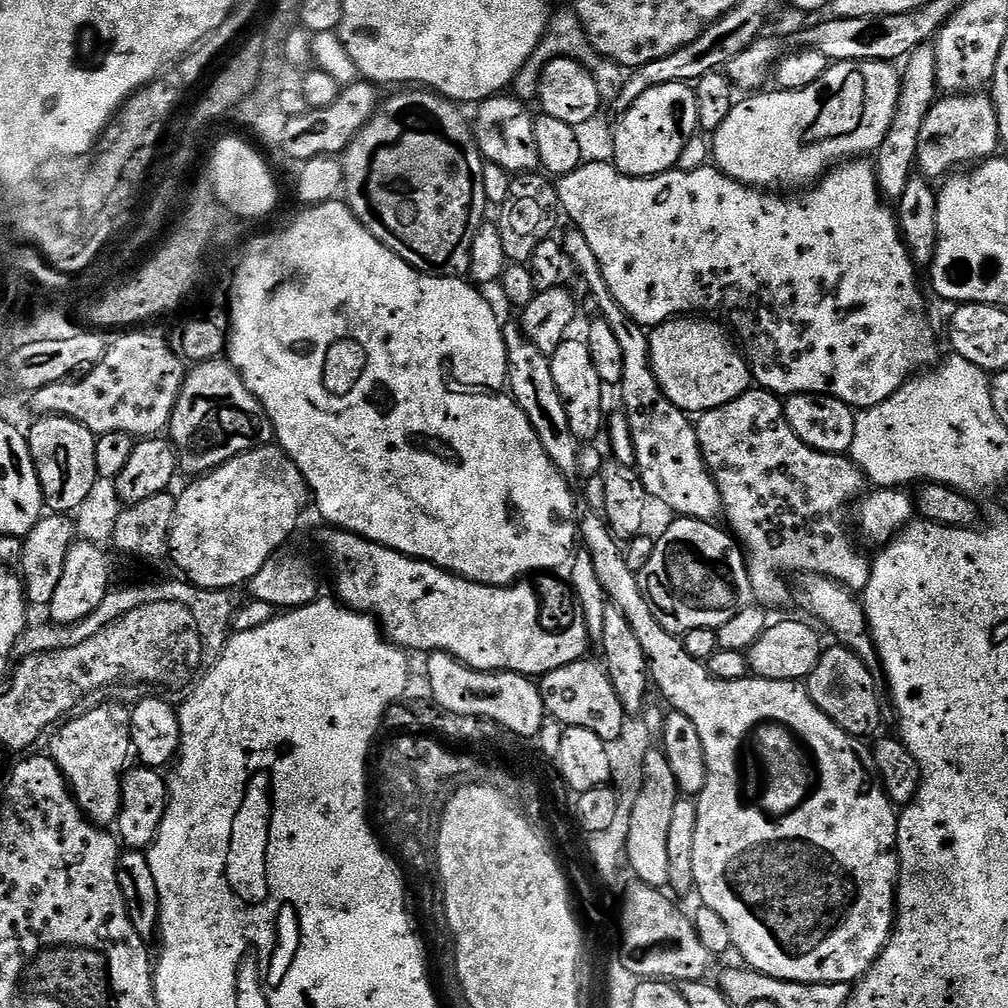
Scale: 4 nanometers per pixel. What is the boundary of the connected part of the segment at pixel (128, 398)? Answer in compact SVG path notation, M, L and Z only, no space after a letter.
M132 330L121 340L113 339L108 345L108 352L96 364L91 365L83 373L81 380L69 378L42 386L31 393L30 408L37 417L65 416L74 418L74 422L82 422L95 435L105 436L111 432L125 432L133 438L156 438L167 429L172 421L172 411L180 397L184 385L186 364L179 351L172 348L160 336L151 336L148 330Z

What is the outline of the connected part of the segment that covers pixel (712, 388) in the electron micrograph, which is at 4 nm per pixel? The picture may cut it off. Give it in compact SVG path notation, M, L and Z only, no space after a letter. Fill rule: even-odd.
M683 316L668 320L666 323L655 325L649 331L648 345L650 346L651 366L663 393L670 398L670 402L689 414L709 412L717 409L726 402L733 401L748 392L753 385L752 372L748 368L748 361L744 359L741 349L733 341L727 329L716 320L710 318L693 318Z

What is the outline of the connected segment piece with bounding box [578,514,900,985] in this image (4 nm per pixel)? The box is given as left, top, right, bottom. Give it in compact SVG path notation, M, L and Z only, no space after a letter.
M590 514L594 516L581 515L578 520L578 536L582 541L583 547L594 558L594 570L598 570L598 582L602 582L604 587L604 595L611 603L618 606L618 610L622 610L622 614L626 614L626 620L630 622L630 626L634 626L634 634L638 637L638 643L642 646L642 650L648 659L648 670L650 673L650 680L653 685L660 687L662 695L668 699L668 708L673 712L681 712L686 714L686 718L690 718L690 722L694 722L694 727L698 730L698 738L702 738L702 750L706 754L706 784L704 789L700 791L699 797L696 800L696 809L698 810L698 826L694 830L694 888L698 893L700 891L699 903L705 908L715 910L715 912L722 917L722 922L726 922L727 929L730 930L730 938L732 939L732 947L738 953L745 965L751 968L754 972L761 972L770 978L778 978L779 980L789 980L790 982L802 982L803 984L847 984L851 985L853 982L860 979L865 972L871 968L873 962L882 954L882 950L888 945L888 939L892 936L892 926L896 923L896 889L900 879L900 858L896 851L896 826L898 823L898 812L891 800L888 799L886 793L880 788L879 783L874 779L873 773L870 771L869 765L860 757L860 752L856 749L858 744L857 737L846 735L834 721L826 718L826 714L822 714L822 710L818 710L818 706L814 706L814 702L810 698L807 687L803 683L795 680L760 680L751 684L751 679L745 678L738 682L722 682L718 678L714 678L708 672L707 663L703 660L695 660L690 658L690 654L686 654L686 646L683 639L679 635L667 632L664 627L658 622L658 618L654 618L654 610L650 606L650 602L644 597L644 589L641 581L638 579L637 573L630 570L628 565L628 557L625 549L622 547L621 541L613 535L613 532L608 527L605 517L600 514Z

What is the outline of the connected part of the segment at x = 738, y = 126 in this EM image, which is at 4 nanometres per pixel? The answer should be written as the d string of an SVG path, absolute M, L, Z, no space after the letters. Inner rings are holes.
M841 60L828 67L822 74L822 78L818 78L818 82L814 82L810 86L799 88L798 90L768 91L769 90L760 90L755 94L745 95L743 97L745 100L743 100L743 98L737 99L736 104L730 110L729 116L726 117L726 122L722 122L722 126L718 126L718 130L711 133L710 156L714 161L715 167L729 176L731 180L739 182L739 184L746 184L761 190L796 190L801 186L808 186L813 182L819 181L820 177L823 176L825 172L841 162L864 158L869 154L875 153L876 149L879 148L880 144L886 138L886 134L894 122L896 107L900 105L902 76L898 71L897 65L887 60Z

